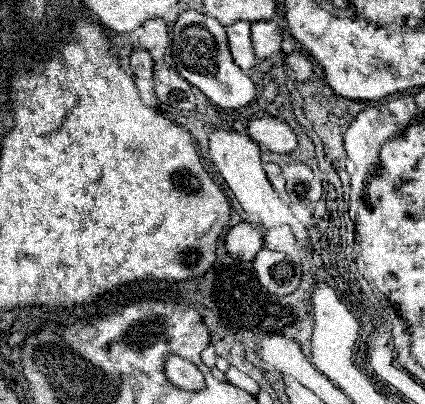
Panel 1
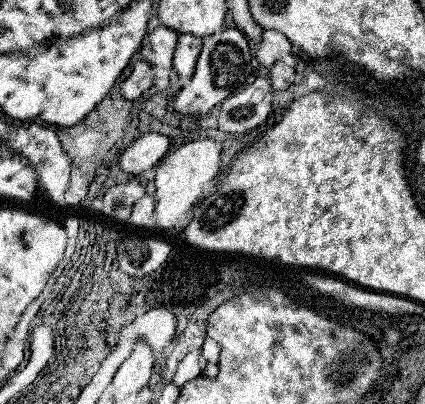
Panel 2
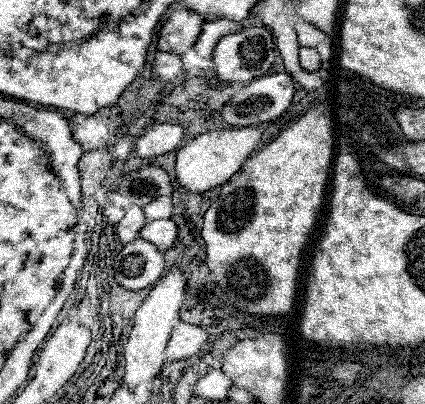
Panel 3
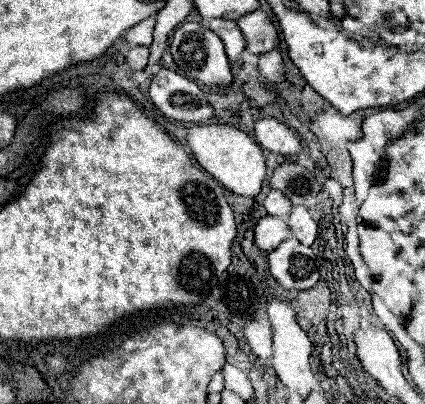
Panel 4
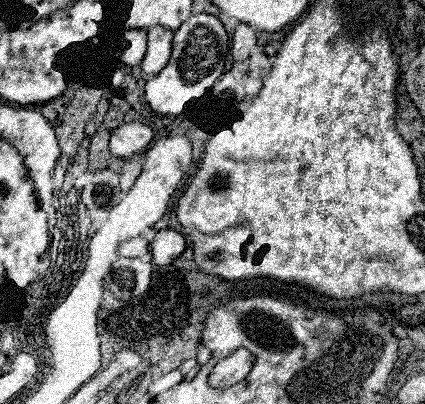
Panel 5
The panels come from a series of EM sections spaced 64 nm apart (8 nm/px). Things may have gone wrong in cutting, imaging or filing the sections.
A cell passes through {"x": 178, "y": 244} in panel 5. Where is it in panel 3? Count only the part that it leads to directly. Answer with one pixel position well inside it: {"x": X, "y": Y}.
{"x": 164, "y": 233}

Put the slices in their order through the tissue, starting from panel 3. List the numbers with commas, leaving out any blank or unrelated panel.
3, 4, 2, 1, 5

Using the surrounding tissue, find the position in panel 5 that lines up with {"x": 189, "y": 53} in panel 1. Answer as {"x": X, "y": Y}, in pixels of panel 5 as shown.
{"x": 209, "y": 55}

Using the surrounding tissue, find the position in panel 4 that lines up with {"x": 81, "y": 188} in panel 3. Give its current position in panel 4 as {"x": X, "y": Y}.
{"x": 352, "y": 187}

